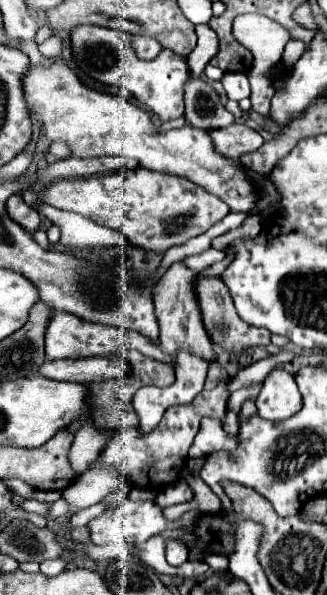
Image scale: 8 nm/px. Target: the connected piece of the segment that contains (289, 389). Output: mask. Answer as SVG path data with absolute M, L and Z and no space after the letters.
M273 368L263 380L257 396L259 416L267 420L285 420L301 410L301 394L293 380L293 374Z

